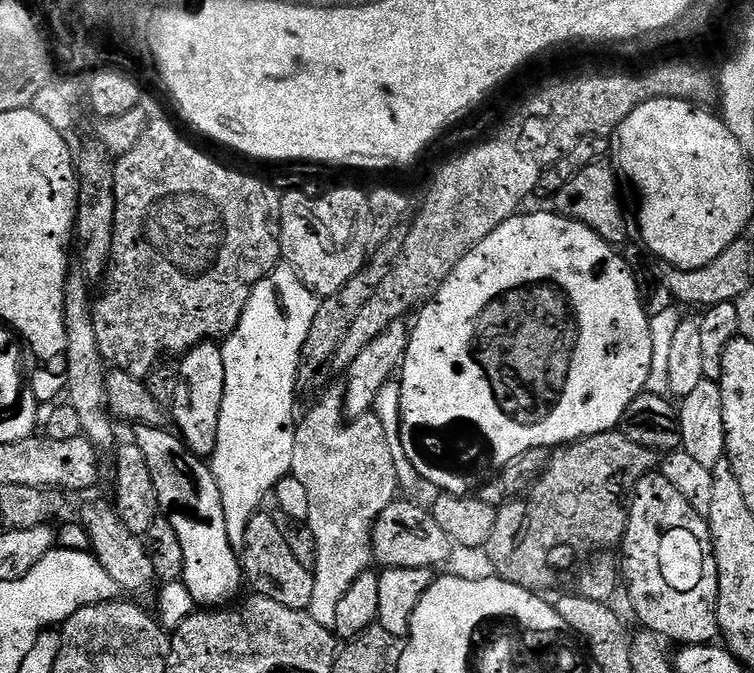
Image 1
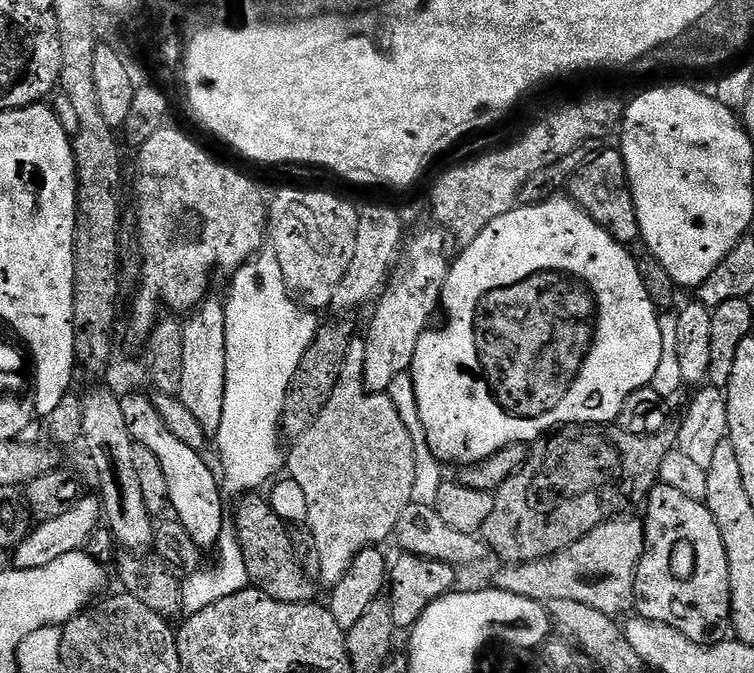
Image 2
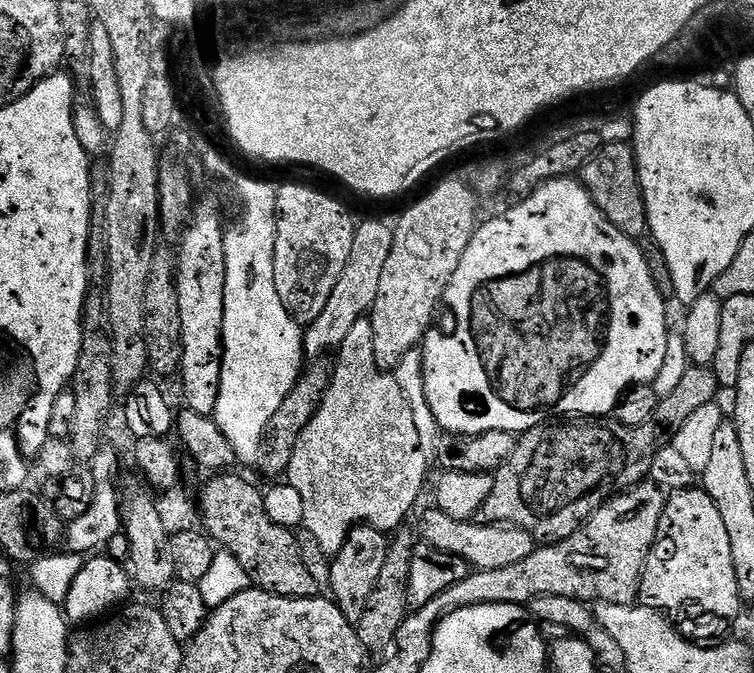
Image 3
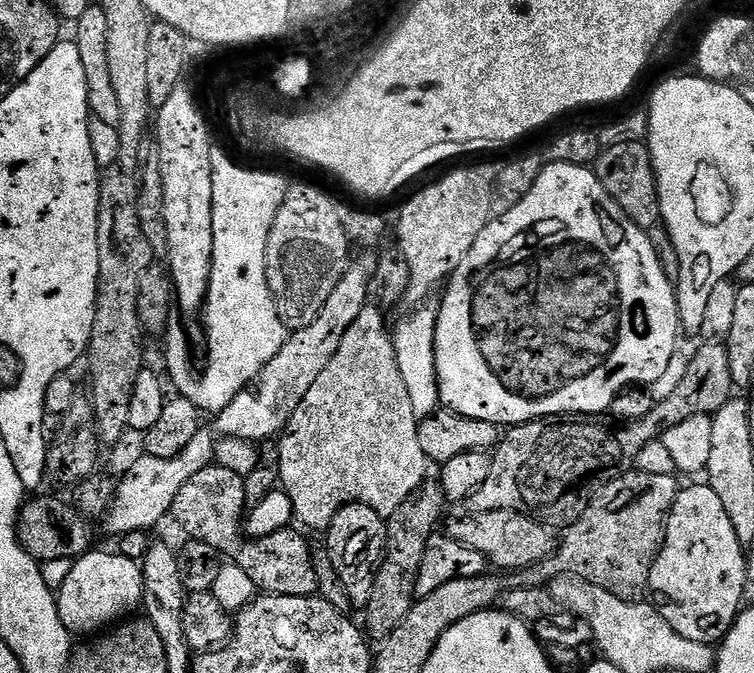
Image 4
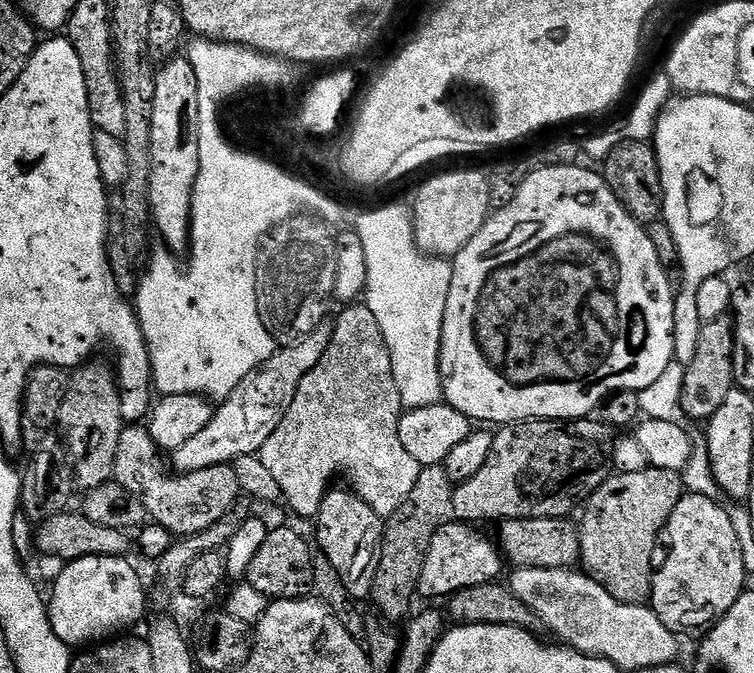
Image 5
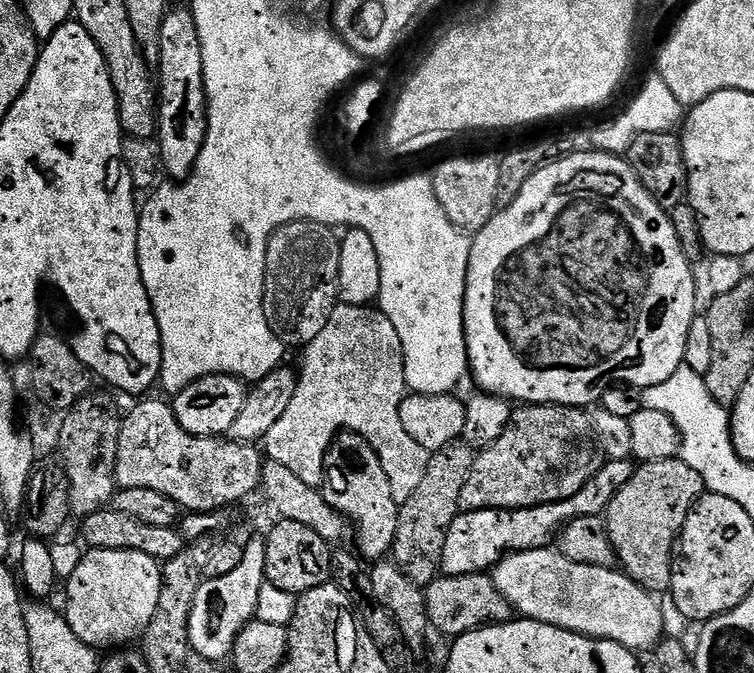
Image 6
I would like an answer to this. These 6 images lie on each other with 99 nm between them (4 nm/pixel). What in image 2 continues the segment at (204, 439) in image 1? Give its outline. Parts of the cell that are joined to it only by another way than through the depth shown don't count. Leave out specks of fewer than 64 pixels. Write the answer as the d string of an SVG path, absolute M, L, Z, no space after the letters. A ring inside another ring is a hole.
M204 299L183 321L183 373L179 393L180 401L190 414L194 414L194 419L209 438L215 438L218 426L222 426L222 406L226 398L225 301L212 299Z

